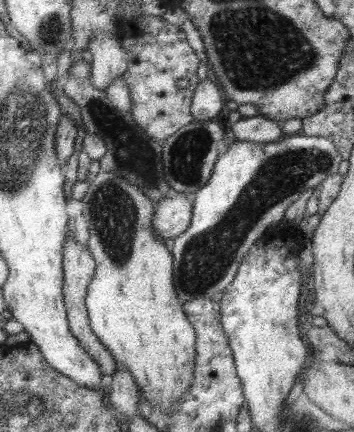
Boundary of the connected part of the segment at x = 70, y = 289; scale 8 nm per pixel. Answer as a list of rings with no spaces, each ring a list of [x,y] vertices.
[[[69,234],[65,247],[63,247],[63,299],[66,306],[66,319],[69,321],[70,331],[74,334],[75,339],[78,339],[78,342],[86,350],[87,355],[90,355],[91,359],[95,360],[95,363],[98,363],[102,370],[102,375],[111,376],[117,369],[117,360],[106,350],[106,346],[91,329],[85,306],[87,286],[90,285],[94,269],[95,262],[90,252],[86,247],[76,243],[72,234]]]

